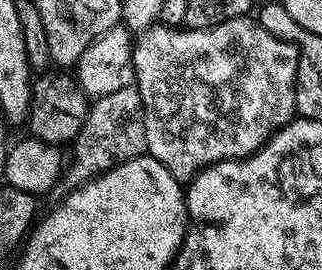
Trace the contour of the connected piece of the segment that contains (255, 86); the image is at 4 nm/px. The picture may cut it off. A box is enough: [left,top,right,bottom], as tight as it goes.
[132,16,298,184]

